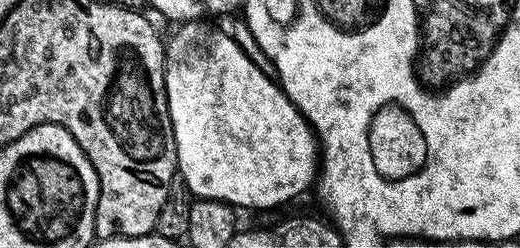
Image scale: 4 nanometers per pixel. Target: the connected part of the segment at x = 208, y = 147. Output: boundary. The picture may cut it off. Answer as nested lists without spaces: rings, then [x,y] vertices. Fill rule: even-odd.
[[[185,22],[173,37],[168,37],[165,44],[165,93],[169,103],[169,117],[175,134],[177,147],[177,170],[180,179],[185,181],[185,187],[199,200],[218,200],[224,204],[233,205],[234,209],[241,208],[277,208],[288,200],[304,194],[308,188],[314,187],[319,176],[319,141],[309,121],[287,98],[280,83],[268,71],[264,72],[231,37],[225,32],[216,32],[206,22]]]

